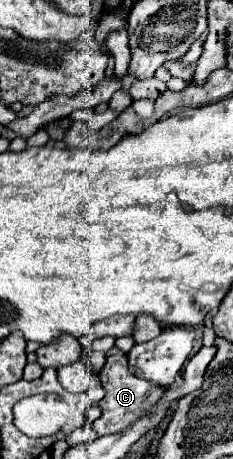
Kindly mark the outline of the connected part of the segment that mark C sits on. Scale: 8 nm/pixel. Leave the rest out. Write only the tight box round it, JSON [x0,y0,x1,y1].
[95,346,163,436]

